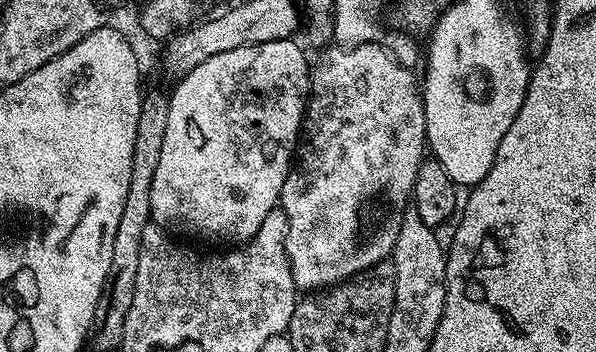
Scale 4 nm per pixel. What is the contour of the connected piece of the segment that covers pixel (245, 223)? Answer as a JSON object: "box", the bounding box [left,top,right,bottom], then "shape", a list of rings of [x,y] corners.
{"box":[149,38,311,246],"shape":[[[293,38],[272,40],[262,44],[239,46],[239,50],[227,50],[223,54],[207,58],[207,62],[199,62],[195,70],[191,70],[176,81],[177,89],[169,96],[169,113],[167,114],[167,130],[163,134],[163,150],[159,154],[159,166],[155,166],[155,178],[151,182],[149,215],[152,223],[178,237],[194,236],[197,240],[218,240],[219,243],[225,244],[221,246],[240,246],[254,236],[259,226],[263,226],[263,218],[267,218],[267,214],[271,214],[278,207],[283,182],[295,159],[295,149],[303,131],[311,79],[311,60],[305,57],[306,49],[304,47],[301,49],[295,41],[296,39]]]}

